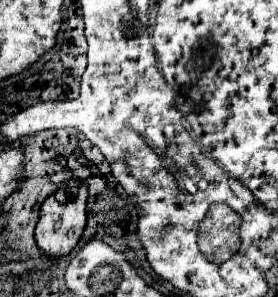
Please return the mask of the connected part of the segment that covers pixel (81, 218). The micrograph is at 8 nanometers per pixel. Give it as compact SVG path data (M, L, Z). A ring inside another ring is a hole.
M78 178L66 180L56 192L52 192L44 200L44 204L40 206L40 220L36 226L36 242L44 254L48 254L50 258L58 258L72 252L86 226L86 200L88 184Z

